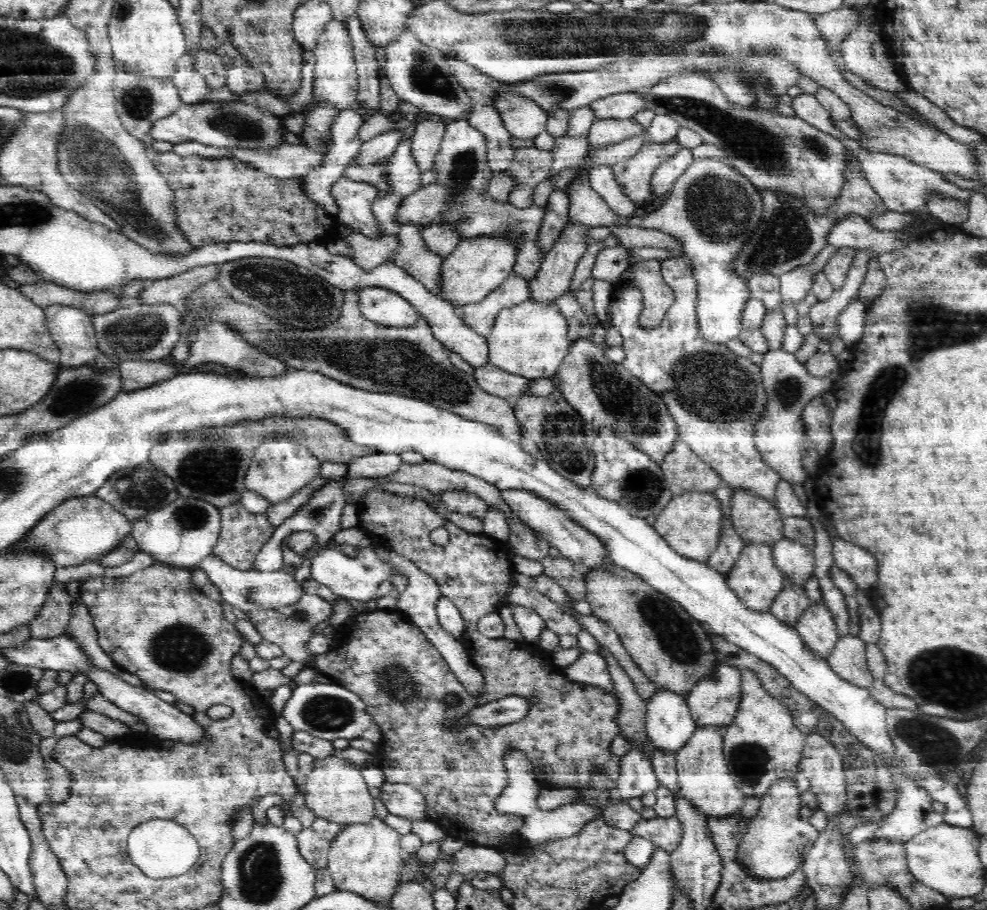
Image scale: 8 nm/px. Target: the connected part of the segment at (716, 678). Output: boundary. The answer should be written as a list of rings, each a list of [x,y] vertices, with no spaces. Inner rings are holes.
[[[718,662],[714,674],[698,680],[691,692],[686,695],[694,722],[697,727],[720,727],[724,731],[736,716],[741,700],[741,670],[734,665]]]

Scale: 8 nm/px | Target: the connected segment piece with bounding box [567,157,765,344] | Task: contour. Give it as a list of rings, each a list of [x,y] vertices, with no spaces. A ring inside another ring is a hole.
[[[695,158],[671,188],[670,197],[659,210],[646,216],[622,217],[614,213],[599,196],[584,169],[568,186],[569,220],[588,228],[596,226],[640,226],[666,233],[681,246],[690,262],[697,284],[696,314],[700,335],[710,342],[725,344],[743,332],[742,312],[750,299],[748,280],[731,268],[744,244],[750,240],[764,217],[761,192],[751,180],[721,160]]]

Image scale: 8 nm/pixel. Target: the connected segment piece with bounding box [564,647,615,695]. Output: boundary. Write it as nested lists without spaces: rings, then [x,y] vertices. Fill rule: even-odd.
[[[581,647],[580,650],[582,651],[580,657],[573,664],[564,668],[566,681],[592,684],[610,695],[615,695],[607,662],[599,653],[585,651]]]

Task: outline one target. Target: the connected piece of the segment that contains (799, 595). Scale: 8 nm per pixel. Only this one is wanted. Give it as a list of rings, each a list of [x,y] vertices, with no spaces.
[[[786,583],[779,594],[774,597],[769,611],[782,623],[792,627],[810,605],[810,599],[803,585]]]

